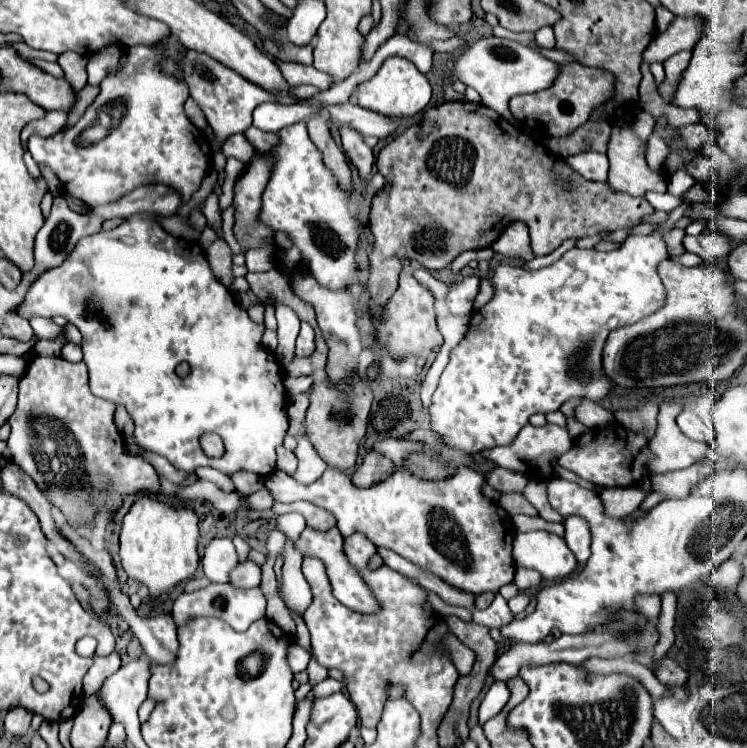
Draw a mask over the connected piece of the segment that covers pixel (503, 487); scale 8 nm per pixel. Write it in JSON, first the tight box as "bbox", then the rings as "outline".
{"bbox":[487,468,527,492],"outline":[[[495,468],[487,472],[487,484],[499,492],[523,492],[527,486],[527,478],[523,474],[505,470],[505,468]]]}

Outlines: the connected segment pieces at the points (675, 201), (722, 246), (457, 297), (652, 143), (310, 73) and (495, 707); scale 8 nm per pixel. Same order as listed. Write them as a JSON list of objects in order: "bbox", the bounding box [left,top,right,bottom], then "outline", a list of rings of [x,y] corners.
[{"bbox":[645,192,682,212],"outline":[[[647,192],[645,198],[647,198],[647,201],[655,208],[655,210],[663,210],[663,212],[667,212],[667,210],[679,206],[682,202],[680,198],[673,196],[668,192]]]},{"bbox":[683,232,731,262],"outline":[[[703,232],[683,238],[685,250],[699,254],[705,262],[719,262],[731,252],[731,240],[721,232]]]},{"bbox":[447,274,479,316],"outline":[[[479,274],[467,276],[465,280],[457,282],[451,292],[447,294],[447,306],[449,312],[455,316],[467,316],[473,310],[473,300],[479,292]]]},{"bbox":[646,131,669,171],"outline":[[[653,131],[649,138],[649,148],[646,156],[650,168],[655,171],[660,169],[668,154],[669,149],[664,140]]]},{"bbox":[275,60,333,90],"outline":[[[275,60],[275,64],[279,66],[283,78],[287,78],[287,84],[295,86],[295,84],[313,85],[319,90],[325,90],[333,84],[333,80],[318,70],[315,70],[312,65],[291,64],[291,62],[283,62],[283,60]]]},{"bbox":[479,682,509,726],"outline":[[[493,682],[479,706],[479,726],[483,726],[489,718],[493,718],[509,700],[509,690],[505,682]]]}]

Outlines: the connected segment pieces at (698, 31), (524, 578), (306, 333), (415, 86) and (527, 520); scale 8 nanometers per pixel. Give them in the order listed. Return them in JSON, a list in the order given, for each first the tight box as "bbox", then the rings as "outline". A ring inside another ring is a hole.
[{"bbox":[643,16,705,64],"outline":[[[675,16],[671,26],[663,34],[657,34],[657,38],[651,40],[647,50],[643,52],[643,60],[647,64],[665,62],[669,56],[681,50],[693,50],[693,46],[703,36],[703,26],[705,22],[699,16],[691,16],[691,18]]]},{"bbox":[515,568,542,590],"outline":[[[516,568],[515,572],[515,584],[519,590],[527,590],[527,588],[533,588],[533,586],[539,586],[542,577],[536,570],[530,570],[527,568]]]},{"bbox":[297,322,315,356],"outline":[[[301,322],[301,332],[297,336],[297,356],[309,356],[315,350],[315,332],[307,322]]]},{"bbox":[357,56,431,118],"outline":[[[391,56],[387,58],[381,68],[377,70],[377,74],[359,84],[357,88],[357,104],[363,108],[371,108],[375,112],[381,112],[385,116],[395,116],[395,118],[407,118],[407,116],[415,116],[419,112],[423,112],[431,102],[431,84],[425,78],[425,74],[421,74],[417,70],[417,66],[413,66],[411,60],[403,58],[403,56]]]},{"bbox":[513,514,565,536],"outline":[[[517,514],[513,516],[513,526],[517,532],[530,532],[535,530],[544,530],[557,534],[557,536],[563,536],[565,528],[563,524],[551,524],[539,516],[525,516],[525,514]]]}]

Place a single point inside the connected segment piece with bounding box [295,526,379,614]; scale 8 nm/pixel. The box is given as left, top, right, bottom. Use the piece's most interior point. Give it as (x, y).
(348, 586)

